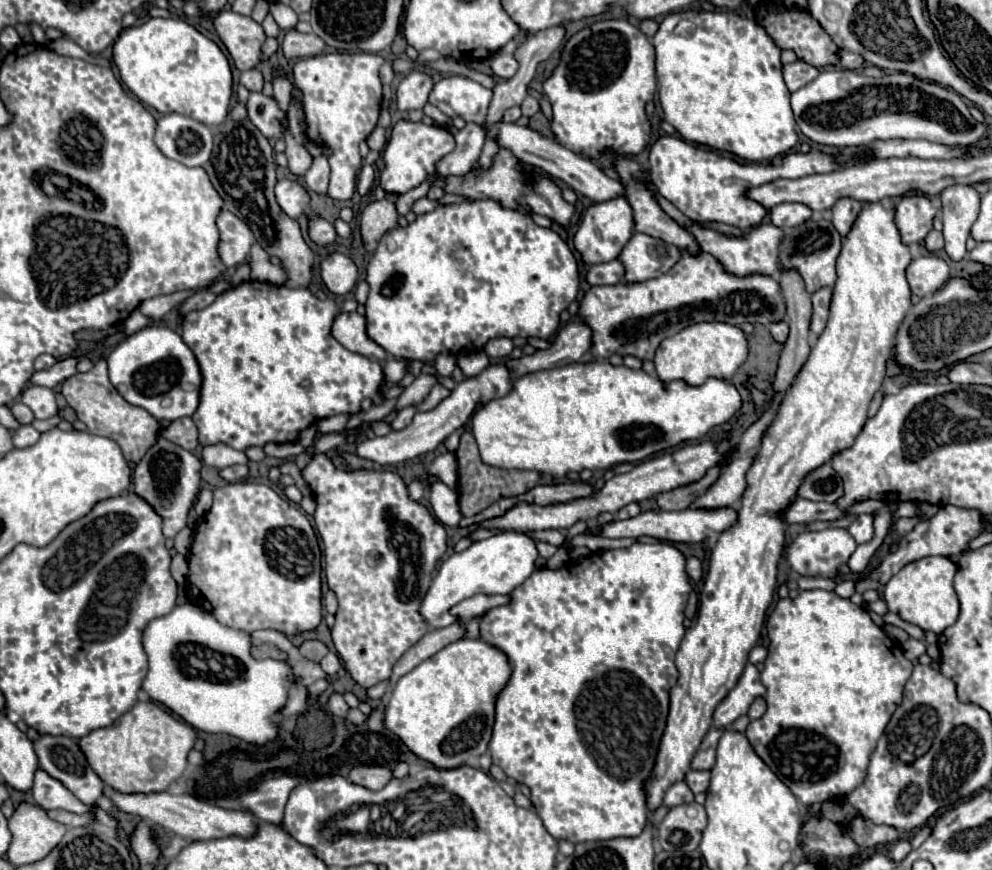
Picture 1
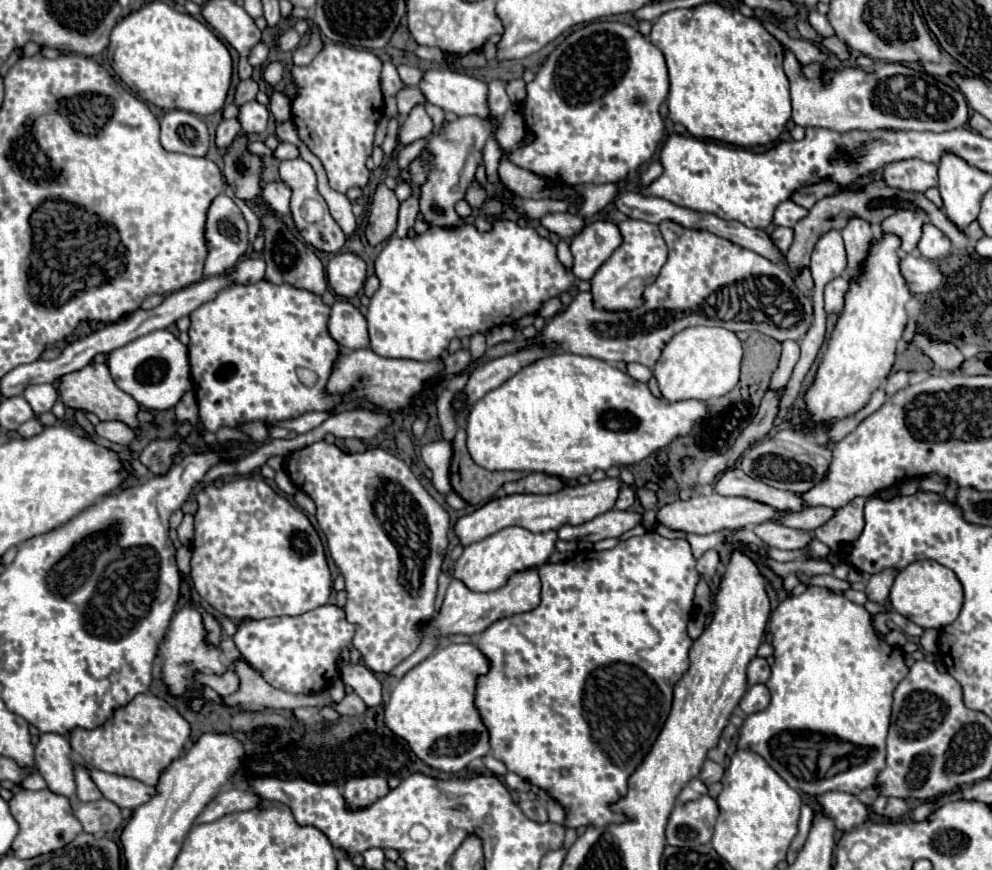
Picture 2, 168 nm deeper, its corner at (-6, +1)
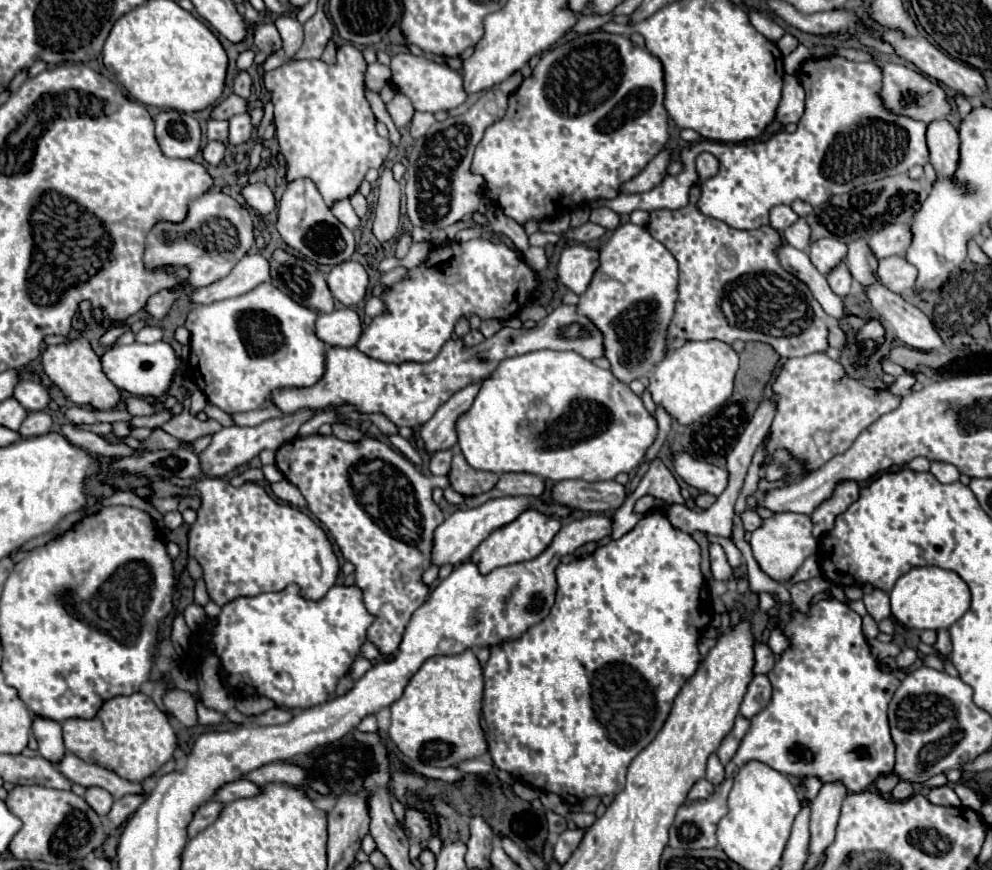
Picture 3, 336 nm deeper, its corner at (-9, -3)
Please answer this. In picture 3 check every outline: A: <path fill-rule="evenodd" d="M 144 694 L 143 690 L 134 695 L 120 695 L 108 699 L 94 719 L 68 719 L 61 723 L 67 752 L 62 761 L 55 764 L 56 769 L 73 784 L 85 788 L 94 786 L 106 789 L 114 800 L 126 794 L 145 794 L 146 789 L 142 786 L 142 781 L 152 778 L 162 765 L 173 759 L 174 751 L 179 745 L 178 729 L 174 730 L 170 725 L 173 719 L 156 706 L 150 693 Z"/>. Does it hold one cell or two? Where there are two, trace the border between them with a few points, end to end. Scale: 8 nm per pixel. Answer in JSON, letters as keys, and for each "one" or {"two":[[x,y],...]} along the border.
{"A":{"two":[[67,752],[79,756],[86,762],[103,766],[123,778],[137,781],[141,784]]}}

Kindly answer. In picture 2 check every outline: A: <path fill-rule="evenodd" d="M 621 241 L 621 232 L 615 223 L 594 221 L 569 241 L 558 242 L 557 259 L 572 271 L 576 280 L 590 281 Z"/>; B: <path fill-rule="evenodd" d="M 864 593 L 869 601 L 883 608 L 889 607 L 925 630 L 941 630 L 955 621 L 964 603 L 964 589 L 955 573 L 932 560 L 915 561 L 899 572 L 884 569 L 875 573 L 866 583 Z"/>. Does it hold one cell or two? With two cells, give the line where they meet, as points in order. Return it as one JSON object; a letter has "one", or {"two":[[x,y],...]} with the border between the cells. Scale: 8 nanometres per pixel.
{"A":{"two":[[569,241],[569,250],[572,256],[570,269]]},"B":{"two":[[898,572],[892,580],[892,585],[889,589],[889,606]]}}

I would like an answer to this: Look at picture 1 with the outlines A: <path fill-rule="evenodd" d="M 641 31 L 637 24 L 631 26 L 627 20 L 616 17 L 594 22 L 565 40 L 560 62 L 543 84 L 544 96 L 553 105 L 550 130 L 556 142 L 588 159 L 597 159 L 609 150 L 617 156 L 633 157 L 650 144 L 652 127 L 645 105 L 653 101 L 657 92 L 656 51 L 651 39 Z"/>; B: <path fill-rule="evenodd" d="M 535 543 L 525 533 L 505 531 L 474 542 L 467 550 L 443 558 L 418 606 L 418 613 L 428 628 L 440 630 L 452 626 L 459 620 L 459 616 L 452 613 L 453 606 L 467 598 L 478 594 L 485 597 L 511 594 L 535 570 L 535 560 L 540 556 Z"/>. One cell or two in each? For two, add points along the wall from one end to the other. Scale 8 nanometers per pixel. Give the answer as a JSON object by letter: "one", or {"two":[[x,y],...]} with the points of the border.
{"A":"one","B":"one"}

